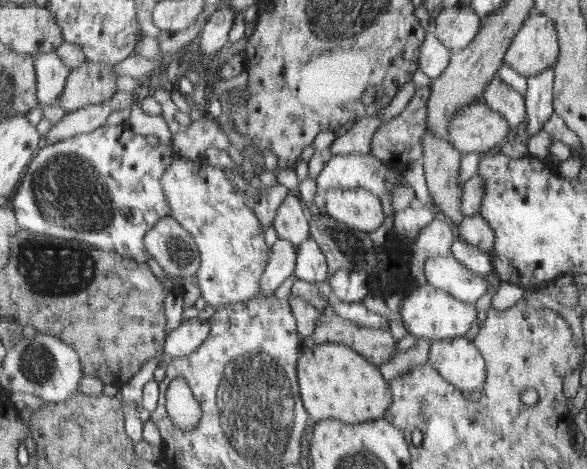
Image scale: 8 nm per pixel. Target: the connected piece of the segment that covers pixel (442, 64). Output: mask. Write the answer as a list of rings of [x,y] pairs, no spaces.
[[[430,16],[425,34],[426,38],[420,46],[419,69],[434,80],[448,68],[454,52],[440,42],[435,34],[434,19]]]

